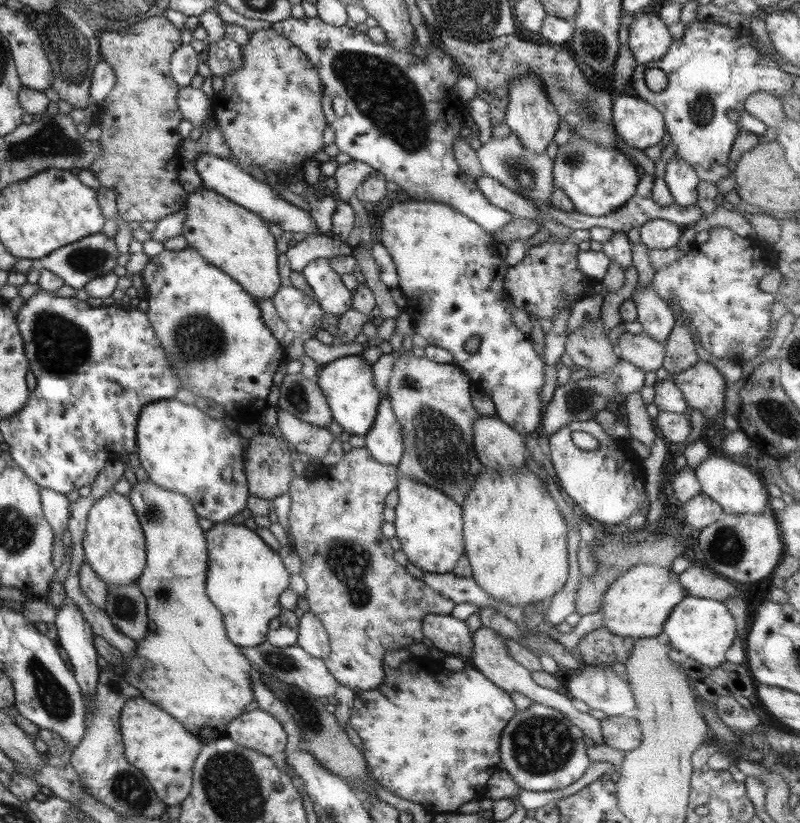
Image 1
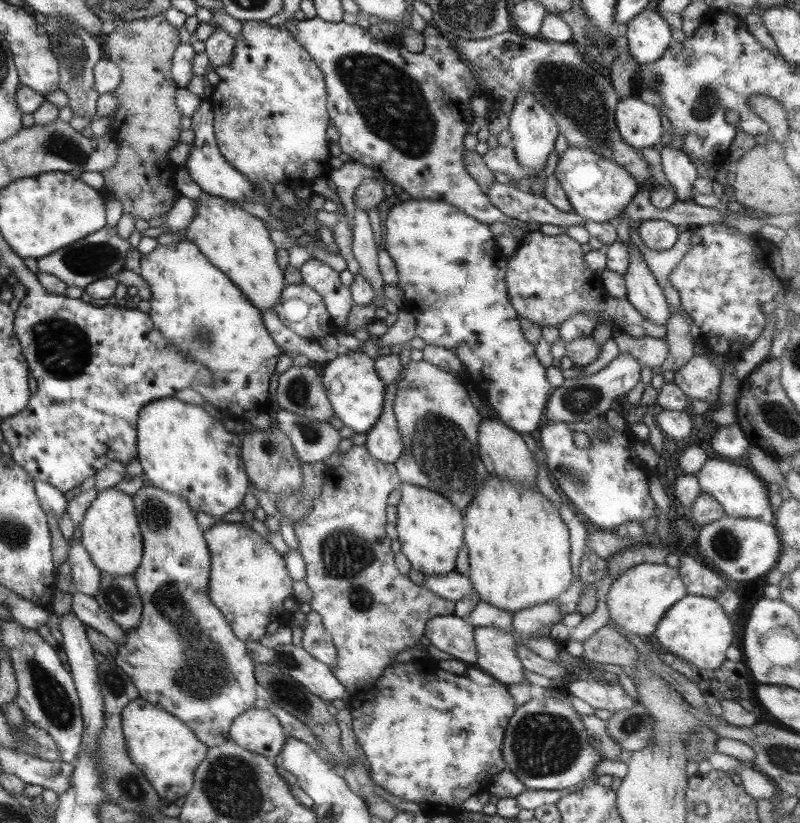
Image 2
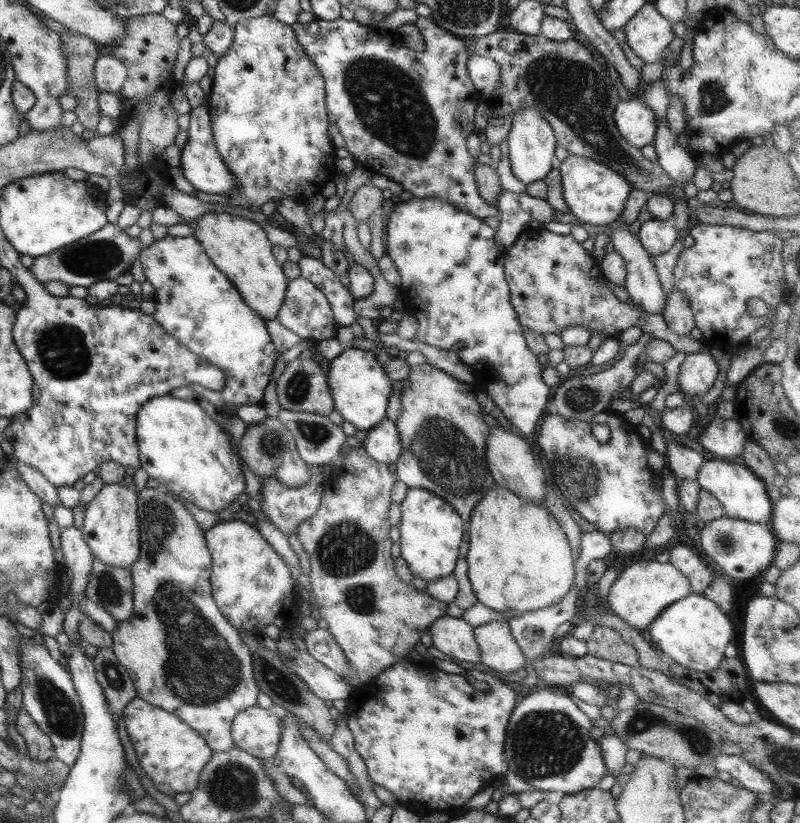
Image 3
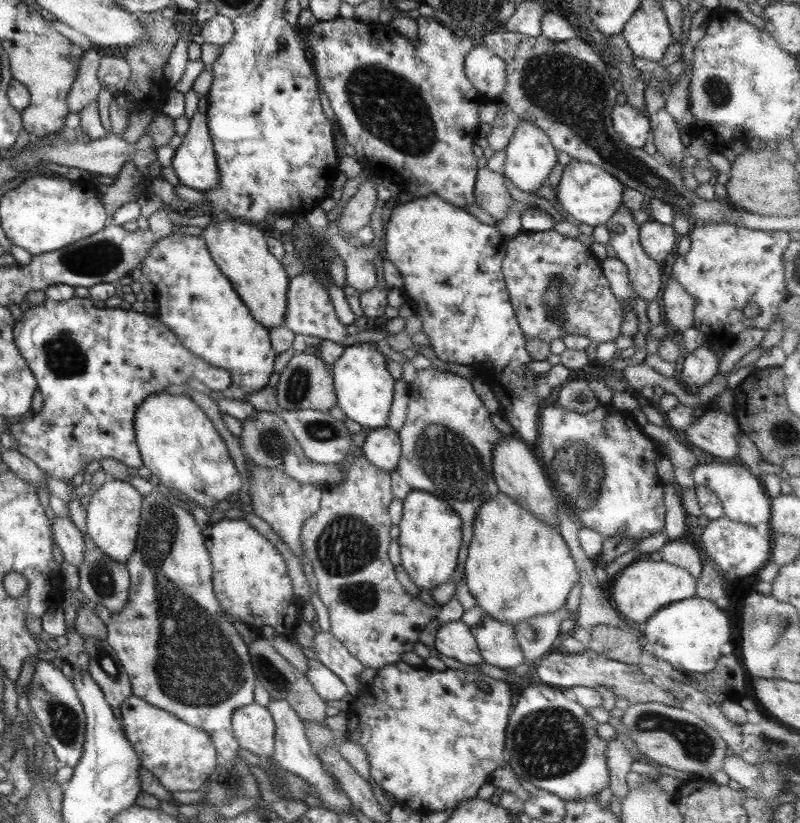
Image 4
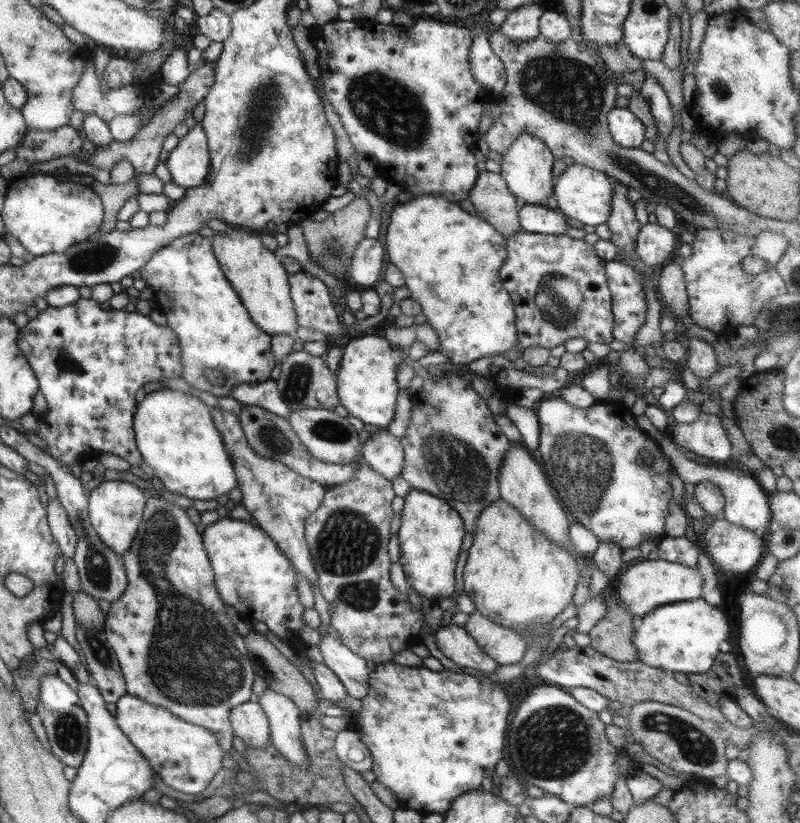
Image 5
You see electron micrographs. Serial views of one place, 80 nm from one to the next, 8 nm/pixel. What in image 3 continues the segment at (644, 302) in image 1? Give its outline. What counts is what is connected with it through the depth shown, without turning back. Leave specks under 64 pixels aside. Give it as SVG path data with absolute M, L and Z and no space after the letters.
M621 216L611 221L608 225L613 250L624 260L626 275L624 289L631 300L631 303L641 307L647 314L661 314L665 308L666 294L663 292L661 283L658 279L652 256L642 247L638 236L629 232L629 225L623 222Z

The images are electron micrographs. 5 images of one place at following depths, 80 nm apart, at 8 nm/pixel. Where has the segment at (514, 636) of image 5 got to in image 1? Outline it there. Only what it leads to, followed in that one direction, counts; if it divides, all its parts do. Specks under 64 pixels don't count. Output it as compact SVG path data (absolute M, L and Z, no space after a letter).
M479 627L472 632L472 655L468 663L473 666L475 670L484 674L485 678L488 678L501 690L505 690L505 692L508 693L513 691L520 692L527 696L531 703L541 703L558 710L569 722L577 726L578 729L581 729L585 736L591 738L595 745L604 744L600 721L588 713L577 711L575 707L571 705L571 697L563 690L557 692L550 688L537 686L537 684L531 680L530 672L526 668L523 668L517 661L507 656L507 650L505 650L505 646L503 646L503 640L501 640L501 637L499 637L495 631Z

